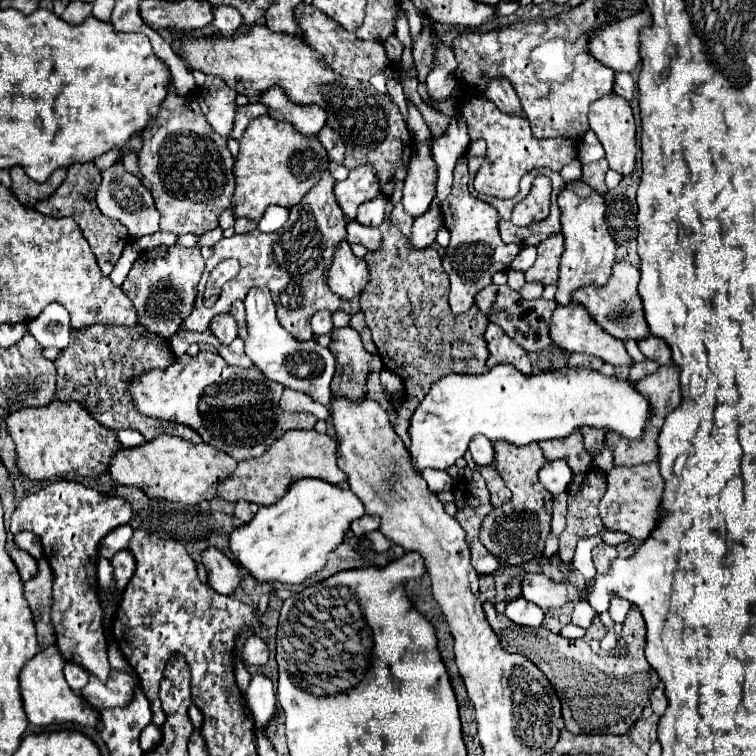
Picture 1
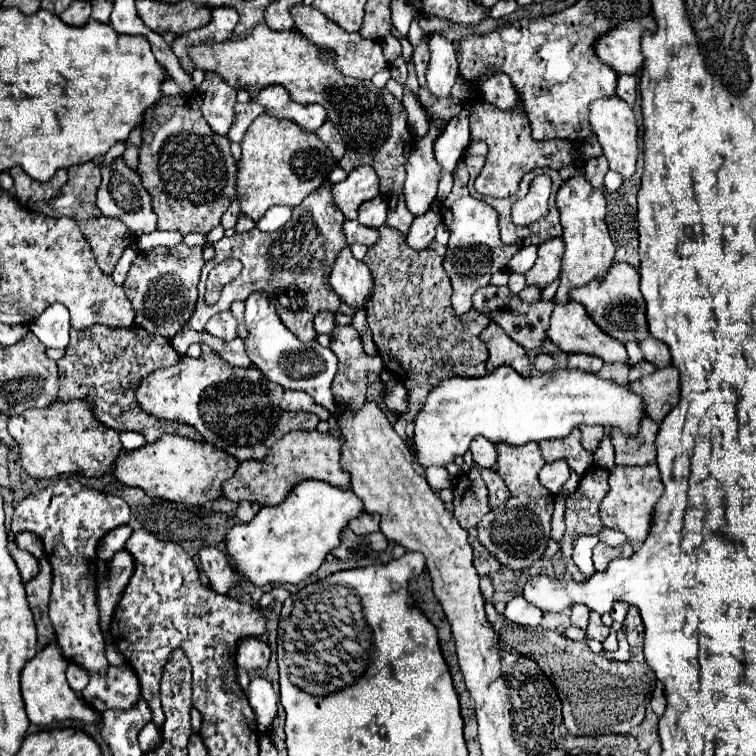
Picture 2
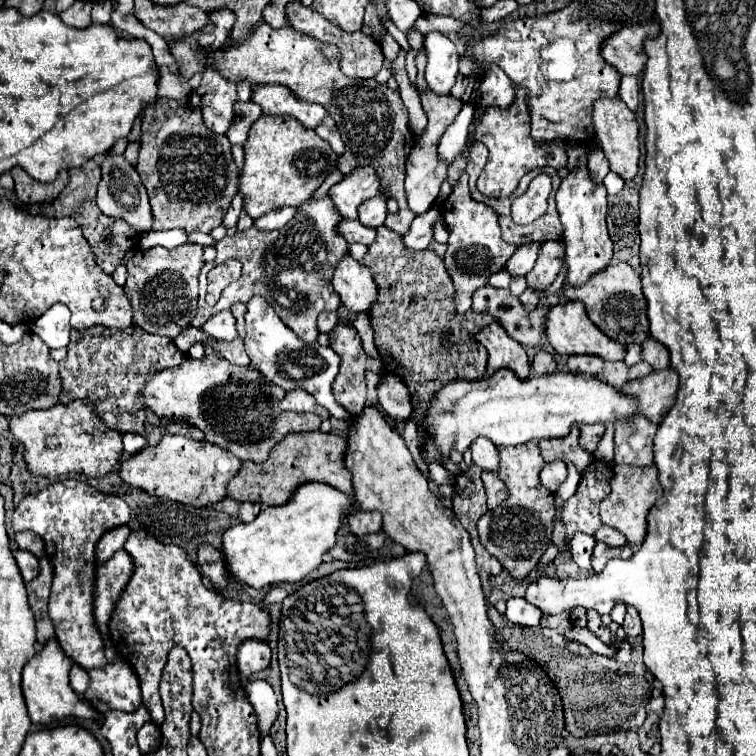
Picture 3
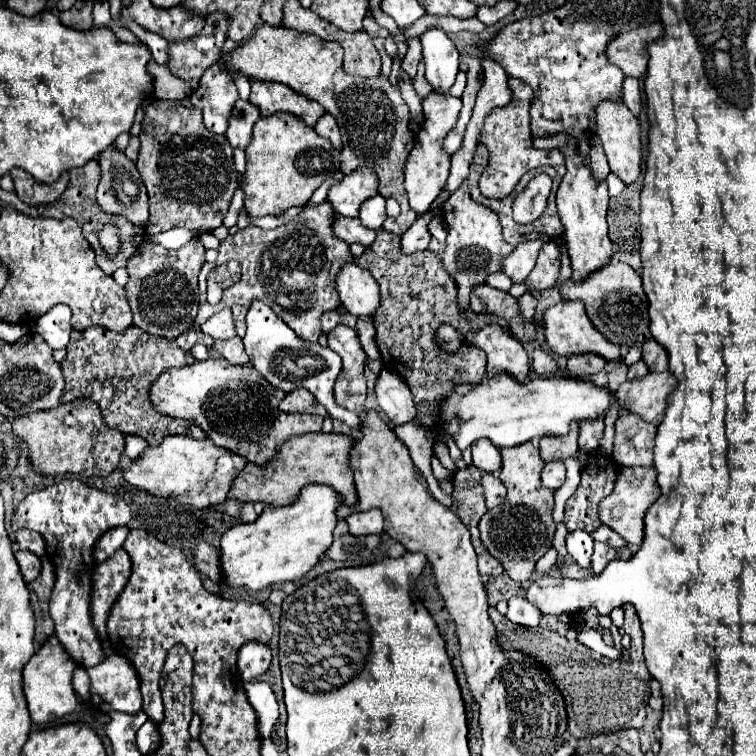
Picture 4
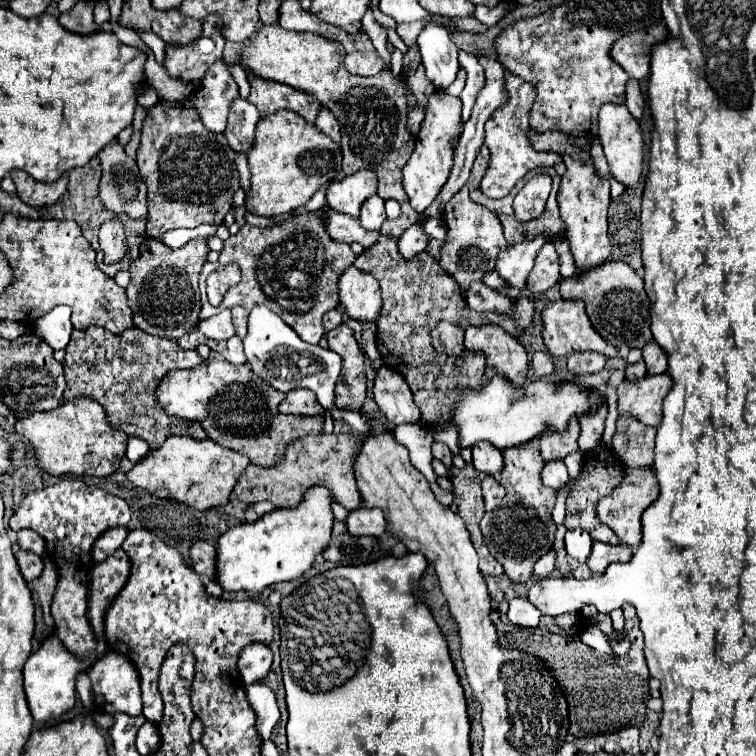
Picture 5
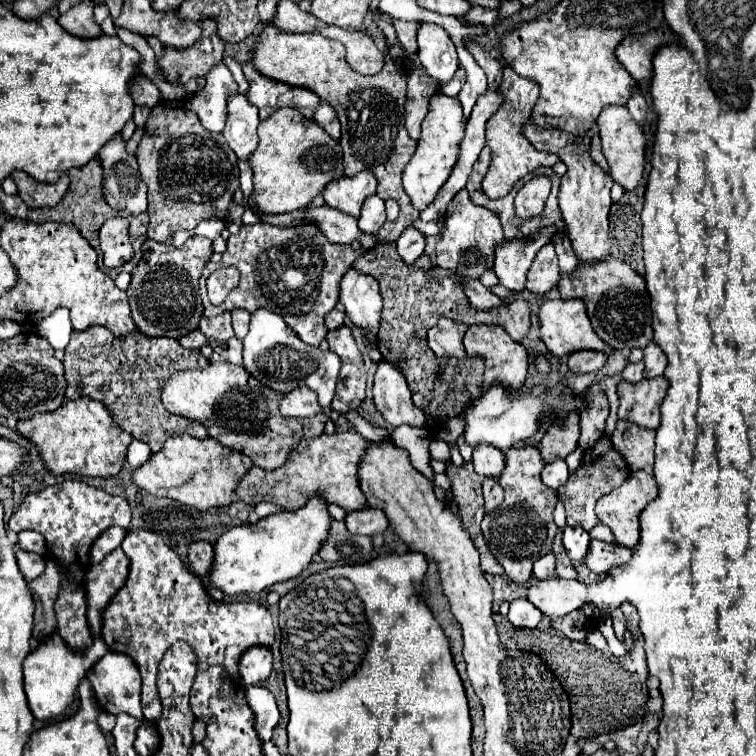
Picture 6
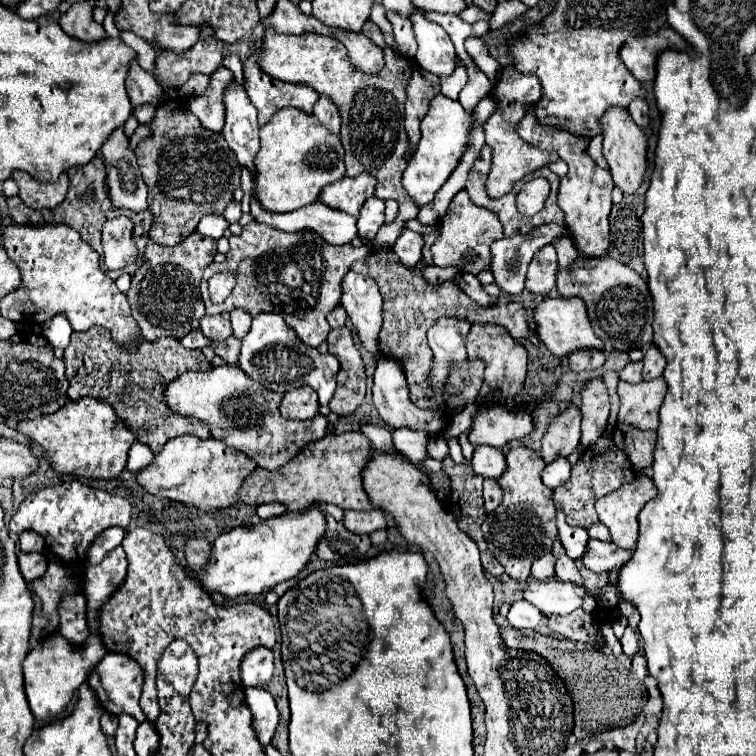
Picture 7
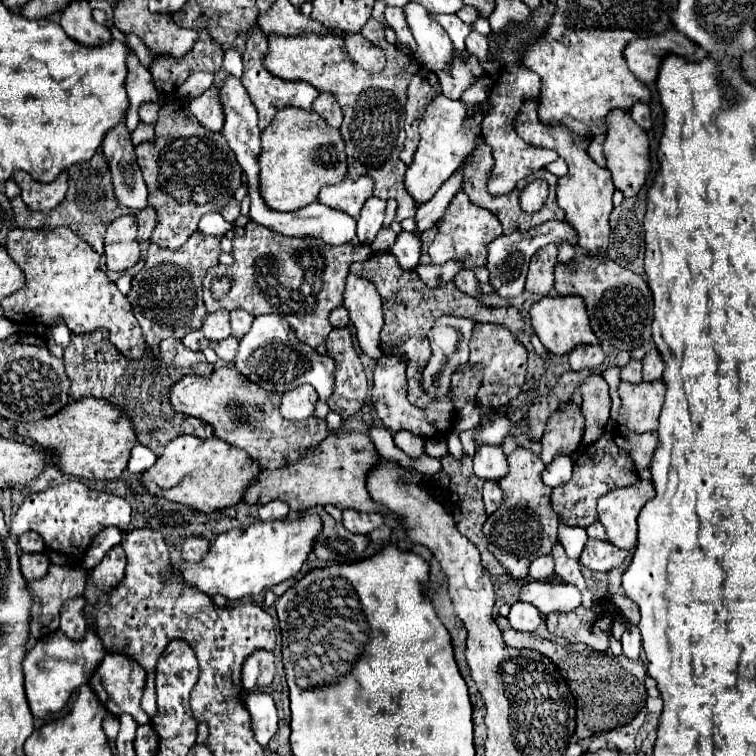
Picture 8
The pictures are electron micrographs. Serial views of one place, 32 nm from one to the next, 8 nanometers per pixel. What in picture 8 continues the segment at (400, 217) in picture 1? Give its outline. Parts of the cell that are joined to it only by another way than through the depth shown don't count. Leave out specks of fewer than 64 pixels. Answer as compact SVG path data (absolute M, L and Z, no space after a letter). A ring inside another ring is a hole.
M370 18L362 28L362 34L376 42L386 54L386 68L382 72L370 74L364 68L352 64L346 52L344 38L336 32L328 34L300 34L300 36L268 36L270 50L264 58L268 72L280 76L284 80L304 80L312 84L316 90L332 92L340 106L344 108L342 136L346 142L348 154L348 178L358 180L360 176L370 176L374 180L374 196L376 198L394 198L398 202L396 220L390 228L382 228L380 236L370 244L374 252L388 252L402 232L400 220L414 218L416 208L410 194L404 188L404 172L406 164L400 160L400 152L404 148L404 104L406 104L406 88L414 74L420 70L420 64L406 50L388 44L384 36L384 24Z

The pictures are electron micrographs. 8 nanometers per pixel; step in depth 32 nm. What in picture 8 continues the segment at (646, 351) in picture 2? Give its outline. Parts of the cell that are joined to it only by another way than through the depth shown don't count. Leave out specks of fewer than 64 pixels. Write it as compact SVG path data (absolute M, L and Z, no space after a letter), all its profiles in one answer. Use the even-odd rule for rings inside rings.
M652 348L646 356L644 356L644 370L642 370L642 378L644 382L654 382L654 380L662 380L662 370L664 370L664 362L658 354L656 348Z

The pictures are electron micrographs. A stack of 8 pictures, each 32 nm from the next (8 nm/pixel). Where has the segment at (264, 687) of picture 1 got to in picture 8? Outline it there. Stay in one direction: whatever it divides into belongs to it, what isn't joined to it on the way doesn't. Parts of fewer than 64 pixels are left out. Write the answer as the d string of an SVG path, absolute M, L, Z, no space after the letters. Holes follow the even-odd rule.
M250 692L246 708L252 716L254 738L262 746L266 746L278 730L278 714L276 714L276 706L274 706L272 696L262 694L262 692Z

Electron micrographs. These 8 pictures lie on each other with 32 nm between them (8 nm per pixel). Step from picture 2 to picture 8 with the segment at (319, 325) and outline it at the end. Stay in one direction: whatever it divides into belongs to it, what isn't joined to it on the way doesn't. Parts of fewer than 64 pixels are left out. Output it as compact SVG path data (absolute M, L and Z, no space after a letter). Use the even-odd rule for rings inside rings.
M342 306L336 308L336 310L332 310L330 322L332 322L334 328L344 328L344 326L348 326L348 324L350 324L350 314L348 314L348 310L342 308Z

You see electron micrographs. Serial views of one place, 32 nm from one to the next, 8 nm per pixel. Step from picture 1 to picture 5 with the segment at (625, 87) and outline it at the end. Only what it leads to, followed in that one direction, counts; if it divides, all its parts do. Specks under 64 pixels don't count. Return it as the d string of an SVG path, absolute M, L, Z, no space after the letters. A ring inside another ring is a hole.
M636 80L628 82L628 92L626 92L626 108L636 120L642 120L644 116L644 96L640 92L640 86Z

